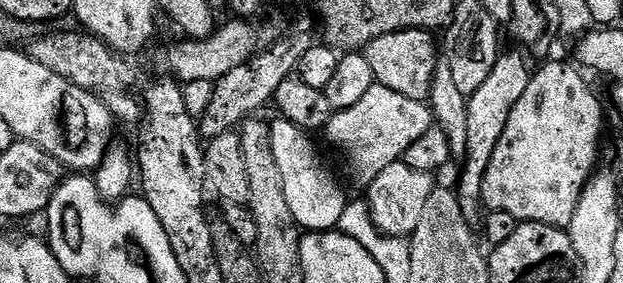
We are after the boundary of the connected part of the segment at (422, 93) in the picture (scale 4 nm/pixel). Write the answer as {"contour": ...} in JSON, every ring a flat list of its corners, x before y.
{"contour":[[409,28,403,32,384,34,367,44,364,55,368,66,372,66,375,81,388,86,388,90,396,90,396,94,404,94,404,98,429,101,440,59,440,44,434,41,434,36,435,33,430,30]]}

